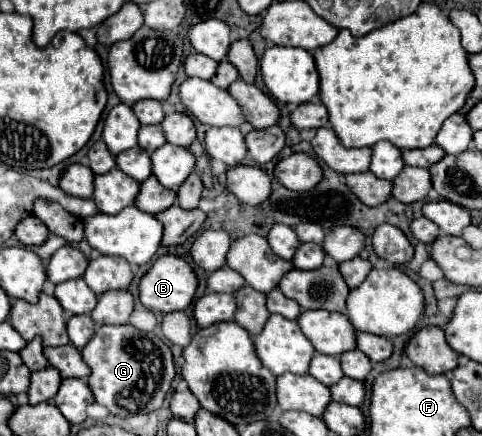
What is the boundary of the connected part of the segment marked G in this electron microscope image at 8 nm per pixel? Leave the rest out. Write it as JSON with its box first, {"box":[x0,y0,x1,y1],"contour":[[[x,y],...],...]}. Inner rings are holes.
{"box":[81,324,175,416],"contour":[[[129,324],[99,326],[81,350],[81,356],[91,368],[87,384],[95,396],[95,402],[103,404],[115,416],[153,412],[161,408],[175,376],[169,346],[163,344],[163,340],[153,332],[141,332]]]}

